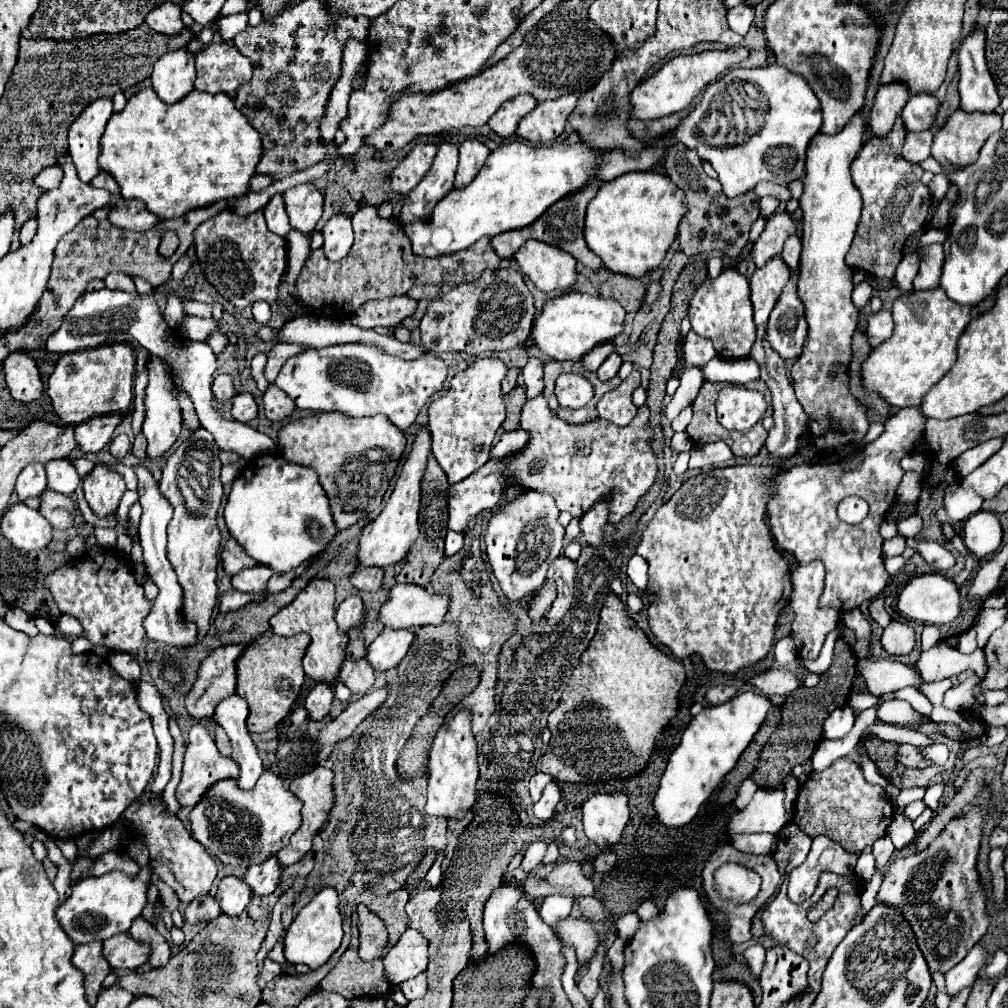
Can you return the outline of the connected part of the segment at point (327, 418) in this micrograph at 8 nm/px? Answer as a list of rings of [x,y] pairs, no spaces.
[[[316,412],[308,418],[292,420],[278,432],[278,454],[292,464],[302,464],[318,474],[324,488],[334,524],[344,530],[368,518],[382,506],[382,498],[396,472],[406,438],[388,416],[350,418],[342,412]]]

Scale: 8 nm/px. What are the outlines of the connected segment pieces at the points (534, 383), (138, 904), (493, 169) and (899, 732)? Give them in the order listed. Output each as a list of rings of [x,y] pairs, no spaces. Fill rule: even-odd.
[[[530,358],[528,364],[522,370],[524,376],[524,386],[526,386],[526,400],[536,398],[538,394],[542,394],[544,390],[544,382],[542,382],[542,362],[538,358]]]
[[[142,866],[140,874],[130,878],[124,872],[106,872],[102,876],[86,876],[72,884],[72,894],[60,902],[56,918],[62,930],[74,944],[86,944],[94,940],[108,940],[114,934],[128,932],[134,918],[142,914],[146,904],[146,892],[150,884],[150,868]]]
[[[508,142],[500,148],[496,148],[486,164],[482,166],[482,170],[476,174],[476,178],[464,186],[464,188],[454,188],[452,192],[448,192],[448,196],[444,196],[432,210],[432,214],[426,220],[416,220],[416,222],[408,222],[402,224],[404,234],[410,238],[412,250],[418,256],[444,256],[444,254],[452,254],[452,252],[460,252],[470,248],[474,242],[478,242],[482,236],[496,236],[502,234],[506,230],[516,230],[516,228],[524,228],[528,224],[532,224],[550,204],[554,204],[556,200],[560,200],[562,196],[566,196],[568,192],[576,192],[580,190],[586,182],[594,180],[594,178],[602,178],[604,182],[618,178],[626,172],[632,170],[650,170],[656,164],[662,162],[662,142],[654,144],[654,146],[646,146],[646,150],[642,152],[640,158],[624,158],[618,152],[608,154],[608,156],[596,156],[592,148],[584,146],[584,144],[574,144],[574,146],[564,146],[564,144],[554,144],[554,146],[530,146],[524,142]]]
[[[876,722],[872,724],[866,732],[876,734],[878,738],[886,742],[898,742],[898,744],[912,744],[912,746],[930,746],[930,738],[922,732],[916,732],[912,728],[902,728],[902,726],[892,726],[892,724],[882,724]]]

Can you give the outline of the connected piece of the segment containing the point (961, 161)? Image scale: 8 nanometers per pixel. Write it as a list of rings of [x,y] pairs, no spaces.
[[[962,108],[954,110],[946,124],[934,134],[932,156],[944,166],[968,166],[978,158],[978,152],[984,140],[1002,128],[1002,120],[998,112],[966,112]]]

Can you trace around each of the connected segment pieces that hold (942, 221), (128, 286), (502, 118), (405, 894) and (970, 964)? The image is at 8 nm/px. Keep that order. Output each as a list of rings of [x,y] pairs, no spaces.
[[[950,184],[946,196],[938,202],[938,208],[930,220],[930,226],[936,228],[936,230],[946,230],[948,228],[948,222],[950,222],[950,208],[952,204],[956,202],[956,196],[958,196],[958,190],[954,184]]]
[[[108,274],[106,278],[104,278],[104,284],[106,284],[106,288],[110,288],[110,290],[122,290],[122,292],[128,292],[130,296],[140,296],[138,292],[136,292],[136,286],[134,286],[134,280],[130,278],[130,276],[124,276],[124,274]]]
[[[520,94],[508,102],[504,102],[498,112],[490,118],[488,126],[498,134],[498,136],[512,136],[516,132],[516,124],[522,120],[524,114],[534,110],[538,106],[538,100],[532,94]]]
[[[398,888],[386,896],[360,896],[358,902],[366,904],[374,914],[378,914],[386,926],[388,926],[388,948],[392,948],[402,932],[408,928],[408,914],[406,914],[406,902],[410,900],[410,892],[406,888]]]
[[[976,944],[962,962],[958,962],[952,970],[946,972],[946,994],[948,994],[948,998],[954,998],[962,988],[974,984],[974,980],[978,978],[980,970],[986,964],[986,958],[988,958],[986,948]]]

